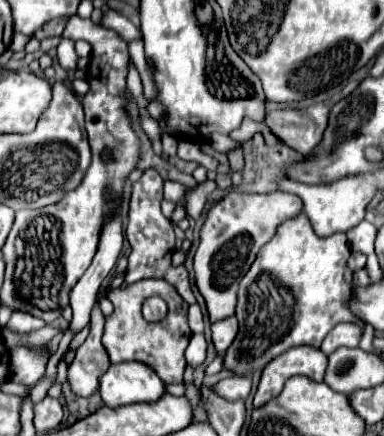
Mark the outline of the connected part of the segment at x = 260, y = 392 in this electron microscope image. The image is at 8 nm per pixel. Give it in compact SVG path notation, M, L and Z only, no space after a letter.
M291 347L289 351L285 351L285 355L279 355L263 369L253 405L261 407L277 397L285 381L293 375L305 375L315 381L323 381L327 363L327 355L317 347Z

